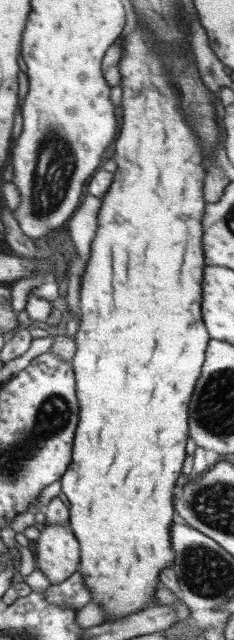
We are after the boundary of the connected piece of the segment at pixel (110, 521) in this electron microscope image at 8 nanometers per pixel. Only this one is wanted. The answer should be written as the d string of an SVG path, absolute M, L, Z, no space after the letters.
M140 22L136 23L133 27L133 32L123 37L121 41L121 58L119 61L120 67L120 76L122 76L121 82L119 83L122 88L122 127L120 127L120 133L118 133L118 139L114 141L114 161L116 161L116 165L118 165L118 169L116 169L116 173L114 173L114 181L110 184L110 187L105 191L105 194L101 197L101 206L100 206L100 215L98 215L98 227L96 230L96 235L91 243L90 255L86 264L85 271L81 276L81 286L80 286L80 307L81 307L81 320L79 323L79 328L77 333L75 334L75 342L76 342L76 353L73 357L73 370L75 371L76 378L76 391L77 398L79 403L79 421L77 424L77 429L74 433L73 440L73 451L72 451L72 463L67 468L67 470L60 477L60 483L62 484L62 493L68 497L68 501L71 503L69 510L69 523L71 525L72 531L76 536L77 542L80 544L80 566L78 567L89 587L90 593L92 594L91 600L96 601L96 603L101 603L104 606L104 609L108 613L108 619L105 622L113 622L119 620L120 618L126 617L127 615L136 613L138 610L143 610L144 607L151 607L155 603L155 591L157 590L157 583L160 582L158 576L160 575L160 571L164 568L173 568L174 567L174 552L172 552L172 546L170 541L170 528L172 521L172 514L174 513L174 488L177 486L178 475L180 475L181 469L183 467L186 454L186 444L188 441L188 417L189 417L189 403L194 393L195 388L197 387L198 378L201 377L201 371L203 363L205 362L206 350L208 342L211 340L209 336L207 327L205 326L205 321L203 320L203 315L201 312L201 305L203 302L202 297L202 271L204 271L204 249L203 247L203 223L202 223L202 215L204 215L204 207L207 207L207 201L204 201L203 198L203 187L204 187L204 178L206 177L206 170L204 167L205 157L203 156L203 147L199 142L199 137L197 133L193 130L193 125L189 122L187 115L181 110L181 93L175 88L175 83L170 81L170 77L168 77L168 73L164 73L165 63L157 50L157 45L151 36L151 31L143 26Z

